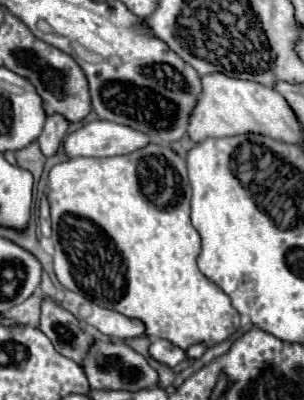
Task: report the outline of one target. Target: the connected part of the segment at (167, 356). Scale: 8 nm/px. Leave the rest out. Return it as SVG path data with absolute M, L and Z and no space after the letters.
M153 340L149 346L149 354L153 360L157 360L169 368L175 368L179 362L185 360L185 350L173 346L167 340Z

